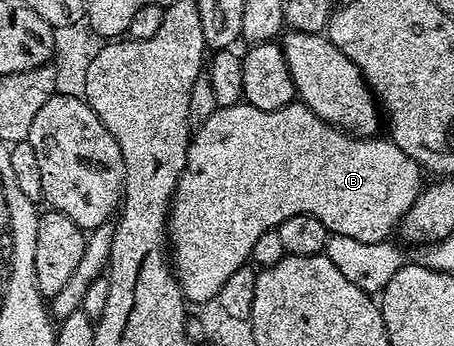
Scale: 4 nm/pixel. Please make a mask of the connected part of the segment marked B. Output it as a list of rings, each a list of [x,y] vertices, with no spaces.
[[[244,103],[222,109],[217,108],[211,115],[211,119],[207,119],[207,123],[196,126],[192,134],[185,160],[185,170],[181,172],[167,218],[167,241],[171,246],[171,264],[177,275],[177,282],[181,284],[186,302],[202,303],[220,298],[223,283],[227,283],[227,279],[231,279],[235,271],[246,268],[250,264],[253,248],[259,240],[259,235],[263,235],[269,229],[276,229],[283,223],[283,219],[291,219],[291,215],[311,215],[319,219],[319,223],[323,223],[323,227],[327,227],[330,234],[347,235],[347,239],[355,239],[359,243],[389,241],[392,233],[394,236],[395,230],[407,215],[407,211],[411,211],[415,199],[422,191],[423,170],[415,163],[415,159],[403,155],[403,151],[399,151],[399,147],[392,139],[377,140],[373,137],[354,137],[351,133],[343,133],[334,125],[329,125],[323,119],[319,119],[319,115],[315,115],[300,103],[291,104],[270,113],[259,111],[259,107],[251,107]]]

